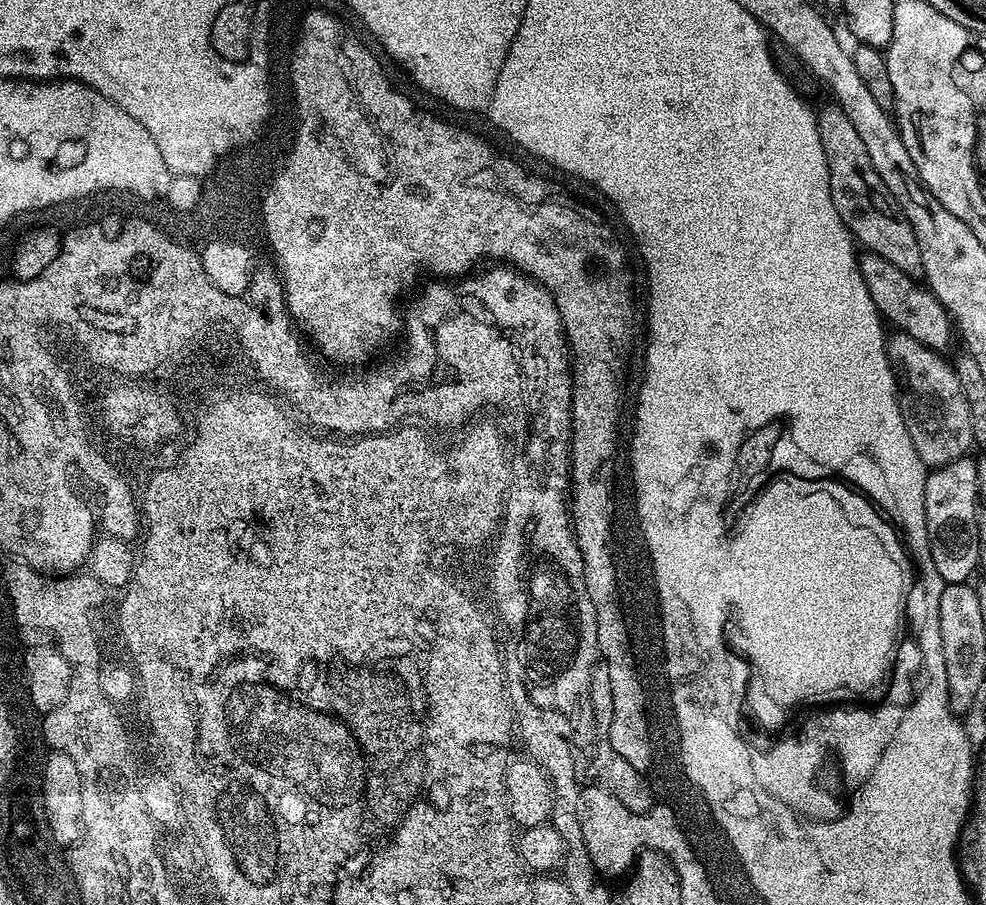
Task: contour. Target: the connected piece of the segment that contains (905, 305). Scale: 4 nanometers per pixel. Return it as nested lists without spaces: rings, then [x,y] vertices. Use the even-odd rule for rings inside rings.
[[[865,251],[859,257],[859,262],[864,270],[870,298],[874,298],[874,306],[880,311],[881,317],[893,329],[910,334],[910,338],[918,338],[922,346],[930,346],[935,352],[943,353],[952,336],[954,340],[954,325],[937,296],[923,283],[898,270],[898,266],[893,266],[891,262],[886,262],[886,258],[875,256],[873,252]]]

